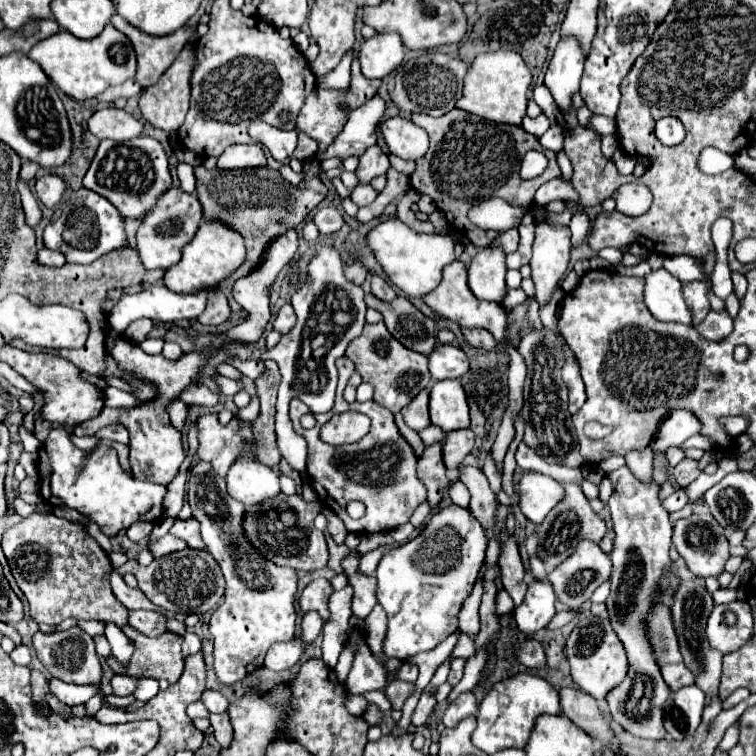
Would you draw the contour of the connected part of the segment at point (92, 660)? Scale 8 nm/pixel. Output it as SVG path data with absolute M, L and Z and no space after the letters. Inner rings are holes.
M79 626L63 632L53 632L53 634L35 632L33 646L37 650L37 658L43 662L43 666L51 672L53 678L59 678L63 682L73 682L73 684L97 684L101 680L103 668L95 652L95 642Z

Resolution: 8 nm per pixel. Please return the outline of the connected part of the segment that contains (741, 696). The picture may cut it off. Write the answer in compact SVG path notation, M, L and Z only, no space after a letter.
M737 688L729 698L725 698L723 708L733 708L733 706L737 706L739 702L743 702L747 696L749 696L749 690L747 690L747 688Z

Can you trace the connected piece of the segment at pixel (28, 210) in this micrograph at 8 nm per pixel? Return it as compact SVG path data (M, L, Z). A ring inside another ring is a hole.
M19 180L19 194L21 194L21 202L23 202L27 224L29 226L37 226L39 220L41 220L41 208L39 208L39 202L33 196L33 192L31 192L31 188L29 188L27 182Z

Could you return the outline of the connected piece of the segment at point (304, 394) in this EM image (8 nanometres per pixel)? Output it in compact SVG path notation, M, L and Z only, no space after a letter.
M321 246L307 266L307 280L297 288L291 298L291 306L297 312L295 328L279 340L273 350L267 350L261 360L275 360L281 372L275 432L277 446L283 458L297 470L305 470L307 442L301 438L289 418L289 400L299 398L305 402L331 402L335 400L337 368L335 360L345 356L345 350L353 338L357 338L365 326L365 300L361 286L355 286L343 276L341 254L333 246Z

